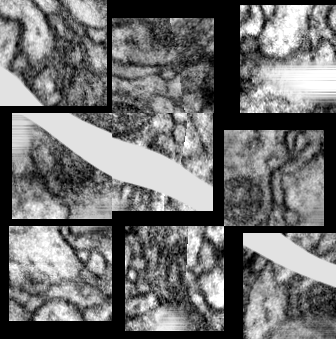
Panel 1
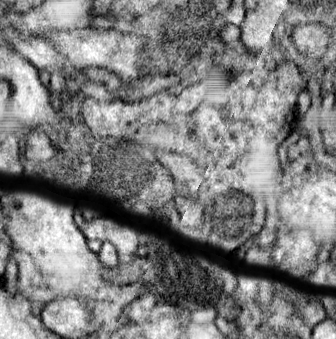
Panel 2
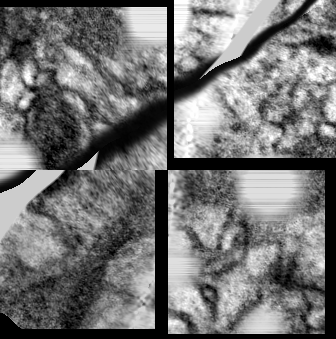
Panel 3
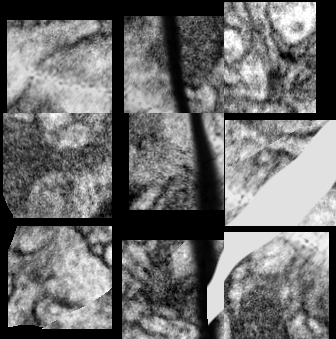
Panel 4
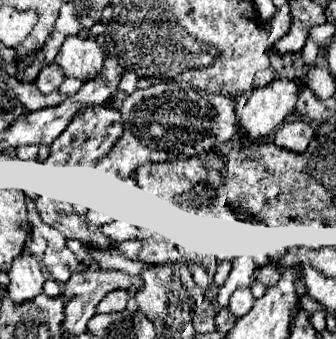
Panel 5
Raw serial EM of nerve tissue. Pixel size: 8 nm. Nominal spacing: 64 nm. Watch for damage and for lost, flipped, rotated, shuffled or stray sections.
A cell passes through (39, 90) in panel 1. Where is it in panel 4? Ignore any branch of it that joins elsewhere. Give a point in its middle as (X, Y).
(52, 115)

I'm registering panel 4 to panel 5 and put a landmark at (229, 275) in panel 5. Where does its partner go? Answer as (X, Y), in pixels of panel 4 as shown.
(130, 255)

